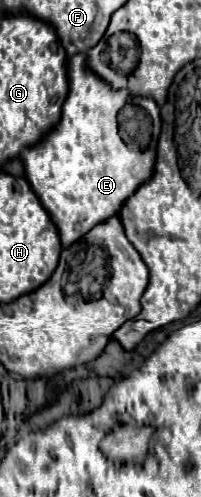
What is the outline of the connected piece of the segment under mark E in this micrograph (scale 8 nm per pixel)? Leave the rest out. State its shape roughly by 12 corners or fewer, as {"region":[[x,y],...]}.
{"region":[[71,57],[21,155],[63,247],[151,179],[159,105]]}

